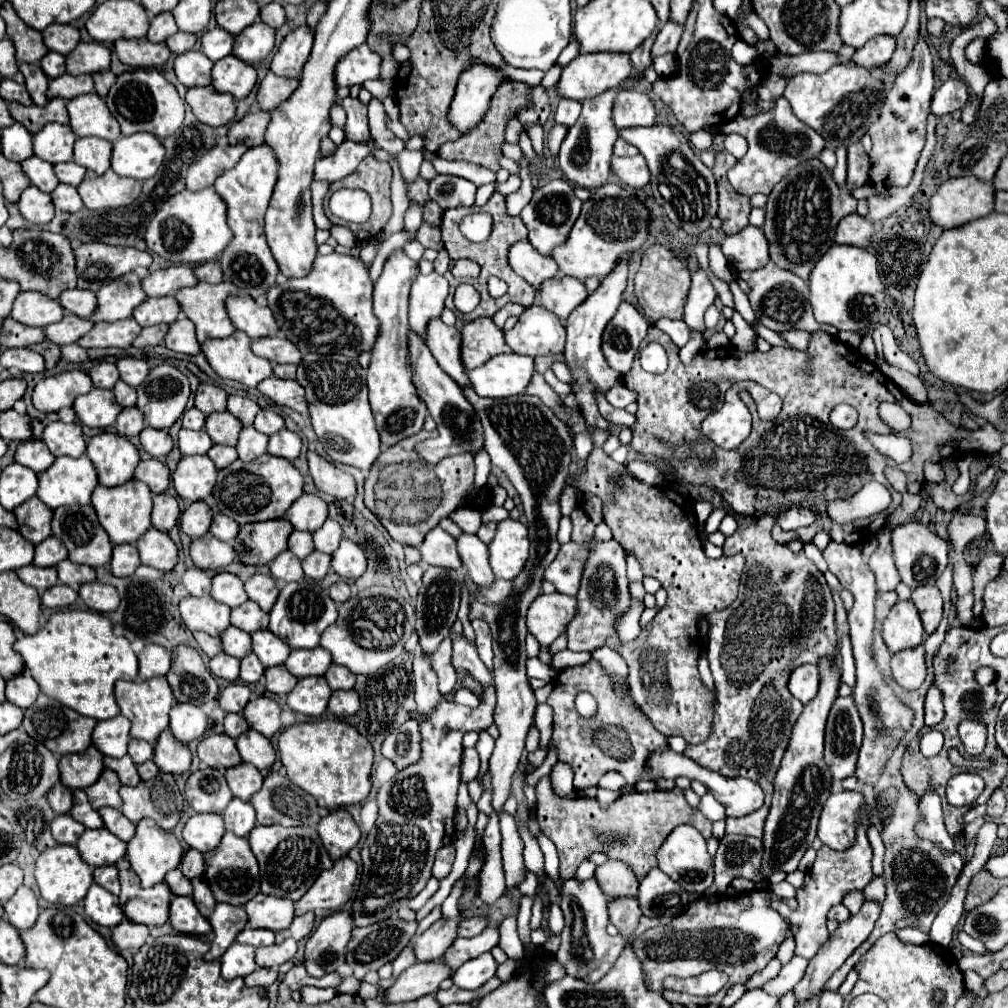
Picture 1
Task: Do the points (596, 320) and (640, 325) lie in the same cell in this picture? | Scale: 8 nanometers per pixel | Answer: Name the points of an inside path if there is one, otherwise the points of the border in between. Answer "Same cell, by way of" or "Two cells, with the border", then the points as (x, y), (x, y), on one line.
Two cells, with the border (622, 302), (616, 315), (608, 322), (604, 330), (602, 352), (611, 369), (614, 369), (615, 373), (623, 375)

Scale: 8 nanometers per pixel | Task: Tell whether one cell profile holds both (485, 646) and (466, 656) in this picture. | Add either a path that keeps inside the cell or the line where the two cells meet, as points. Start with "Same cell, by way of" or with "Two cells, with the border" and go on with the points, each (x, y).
Two cells, with the border (475, 643), (479, 654), (479, 658), (491, 671), (493, 671)

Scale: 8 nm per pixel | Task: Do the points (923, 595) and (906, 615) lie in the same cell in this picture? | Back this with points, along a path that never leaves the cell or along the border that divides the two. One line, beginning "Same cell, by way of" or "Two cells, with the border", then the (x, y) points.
Two cells, with the border (911, 599), (911, 601), (915, 604), (915, 609), (918, 609), (919, 617), (922, 619), (922, 624), (924, 625), (924, 632), (926, 636)

